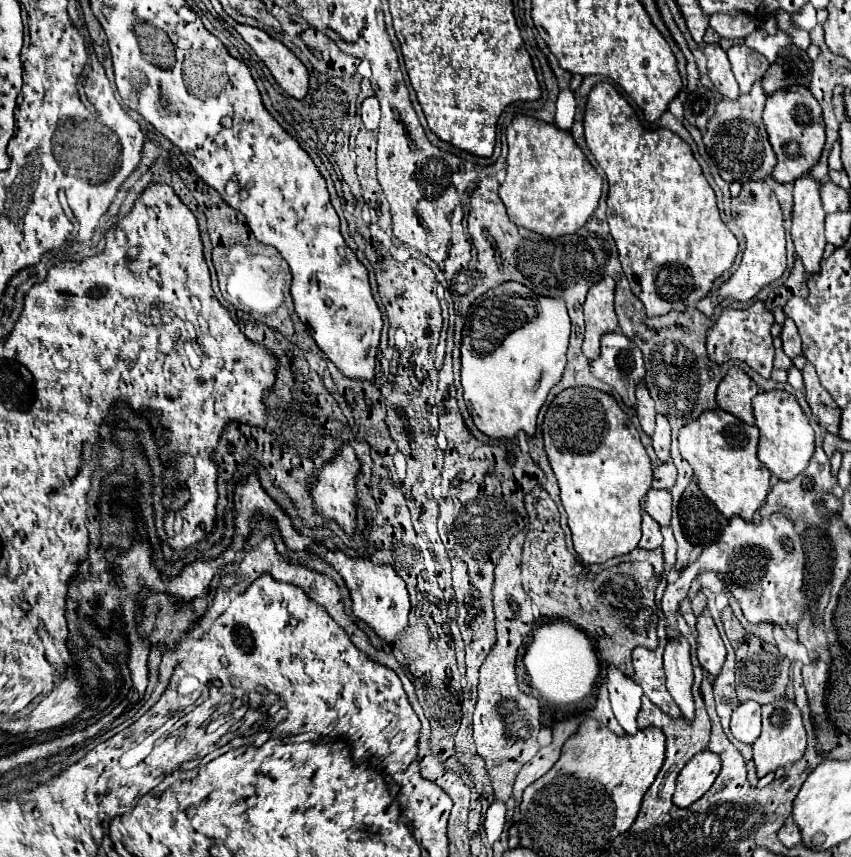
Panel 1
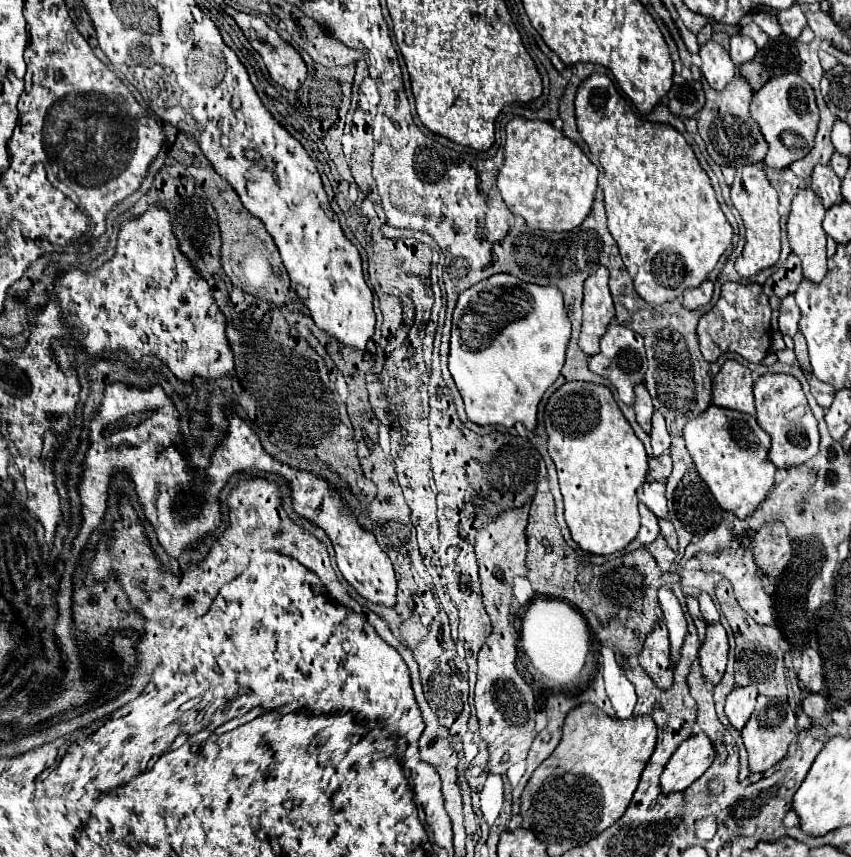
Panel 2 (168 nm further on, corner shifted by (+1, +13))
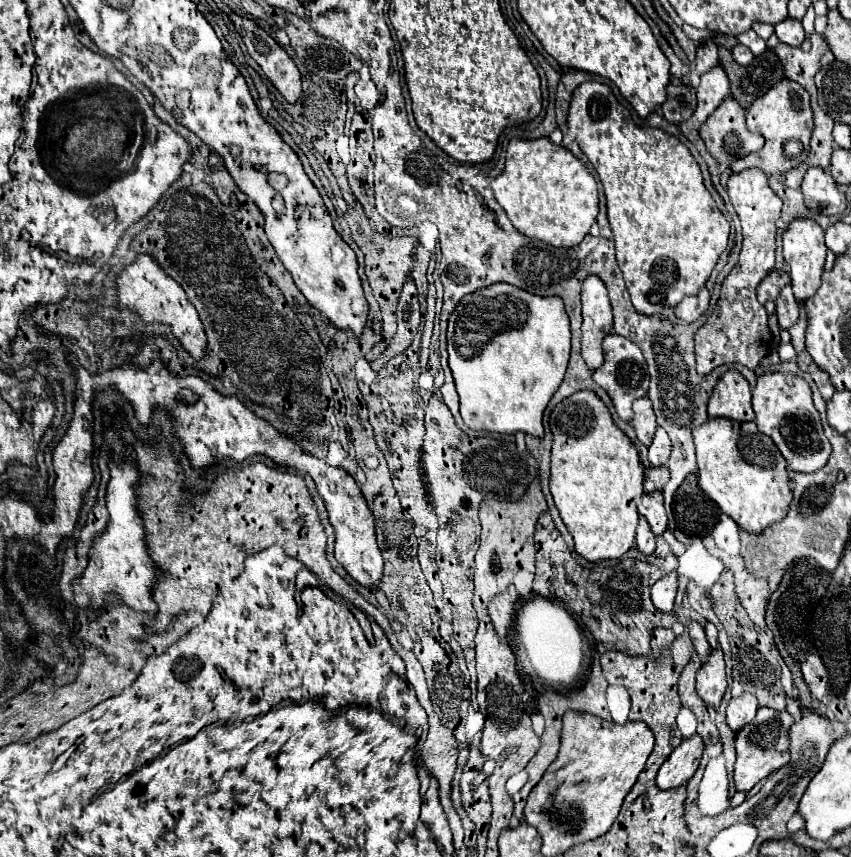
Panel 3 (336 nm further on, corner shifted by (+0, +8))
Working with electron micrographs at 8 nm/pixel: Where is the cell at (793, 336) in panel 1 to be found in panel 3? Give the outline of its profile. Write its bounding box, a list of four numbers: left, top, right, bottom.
[776,284,800,328]

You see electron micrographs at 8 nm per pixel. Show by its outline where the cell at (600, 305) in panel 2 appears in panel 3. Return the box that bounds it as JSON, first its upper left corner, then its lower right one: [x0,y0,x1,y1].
[582,276,612,370]

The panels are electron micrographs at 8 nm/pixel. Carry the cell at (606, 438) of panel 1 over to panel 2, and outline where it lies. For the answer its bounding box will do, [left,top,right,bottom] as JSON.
[545,381,649,555]

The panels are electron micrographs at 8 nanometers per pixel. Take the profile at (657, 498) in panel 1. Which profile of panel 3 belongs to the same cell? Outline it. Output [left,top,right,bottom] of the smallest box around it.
[638,492,668,536]

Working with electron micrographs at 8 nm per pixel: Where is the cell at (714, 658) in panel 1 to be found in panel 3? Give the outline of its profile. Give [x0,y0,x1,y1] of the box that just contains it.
[696,650,726,708]

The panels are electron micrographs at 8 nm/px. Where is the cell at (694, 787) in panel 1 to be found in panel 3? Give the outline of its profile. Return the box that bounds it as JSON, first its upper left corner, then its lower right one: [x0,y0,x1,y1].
[656,734,704,790]

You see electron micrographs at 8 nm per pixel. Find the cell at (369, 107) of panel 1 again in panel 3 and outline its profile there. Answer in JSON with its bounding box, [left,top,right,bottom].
[354,80,378,110]

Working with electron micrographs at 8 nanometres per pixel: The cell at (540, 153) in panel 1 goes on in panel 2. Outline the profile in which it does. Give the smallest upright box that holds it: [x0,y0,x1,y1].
[497,117,599,231]

